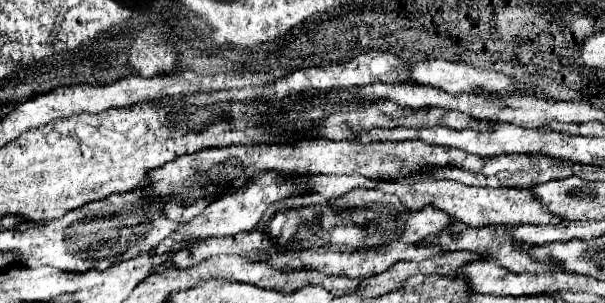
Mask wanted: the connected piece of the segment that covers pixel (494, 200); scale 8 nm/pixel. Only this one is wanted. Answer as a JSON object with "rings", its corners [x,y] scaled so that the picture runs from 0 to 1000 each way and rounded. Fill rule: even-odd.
{"rings":[[[707,581],[707,587],[674,587],[671,601],[638,594],[635,607],[625,614],[625,627],[655,640],[664,660],[664,673],[678,693],[698,693],[707,673],[727,680],[734,700],[754,713],[764,739],[777,752],[800,752],[810,739],[853,746],[853,739],[926,739],[929,733],[926,713],[902,700],[879,634],[863,620],[783,620],[783,614],[757,607],[750,594],[717,594]]]}

